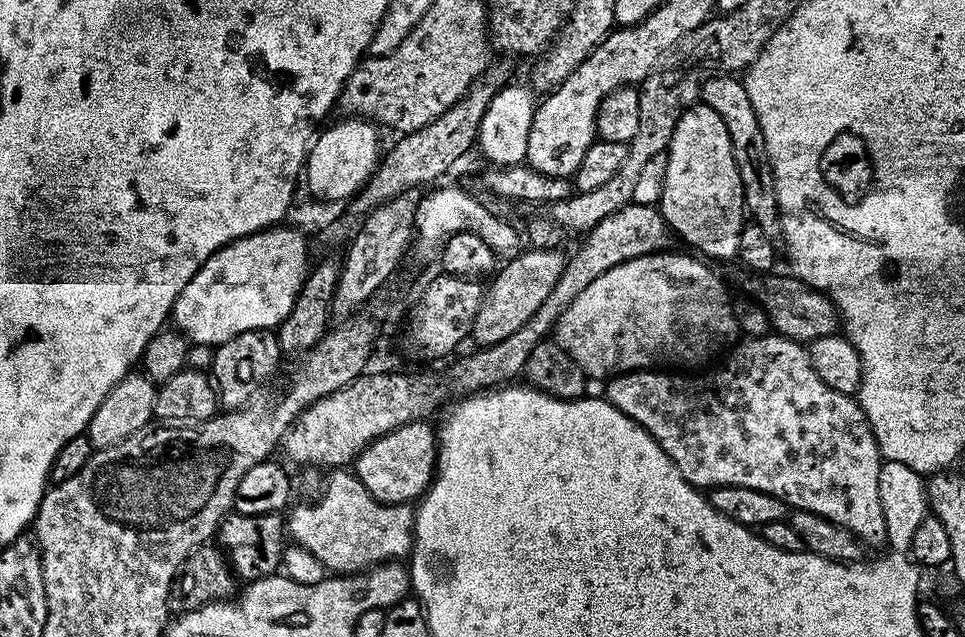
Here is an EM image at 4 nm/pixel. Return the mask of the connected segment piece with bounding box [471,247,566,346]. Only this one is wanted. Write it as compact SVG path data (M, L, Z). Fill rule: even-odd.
M529 247L511 257L505 263L508 265L505 268L503 265L491 277L492 285L487 285L484 301L478 310L478 318L474 318L472 327L471 339L477 340L477 345L487 346L502 342L502 338L510 338L510 334L514 334L518 326L526 326L526 322L530 322L534 310L538 310L538 306L542 306L546 298L550 298L550 290L554 290L562 274L566 256L561 252L555 248Z

